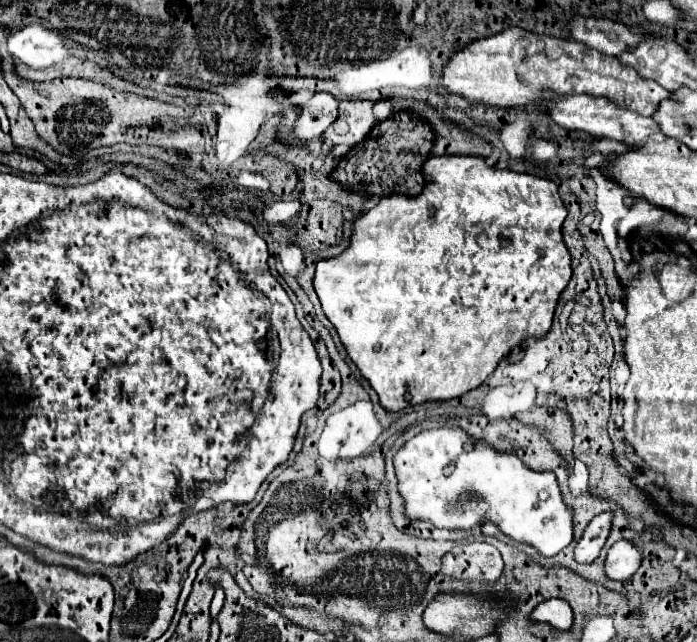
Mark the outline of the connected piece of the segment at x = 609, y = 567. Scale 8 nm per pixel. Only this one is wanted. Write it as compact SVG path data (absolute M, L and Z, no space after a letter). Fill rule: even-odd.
M628 539L616 541L606 557L606 573L614 581L630 579L642 563L642 551Z

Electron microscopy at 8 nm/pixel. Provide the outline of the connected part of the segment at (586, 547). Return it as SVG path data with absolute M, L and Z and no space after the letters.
M610 511L594 517L590 521L590 525L586 527L582 539L576 545L576 551L574 551L576 561L578 563L592 563L600 555L608 535L610 535L610 529L612 529L612 513Z

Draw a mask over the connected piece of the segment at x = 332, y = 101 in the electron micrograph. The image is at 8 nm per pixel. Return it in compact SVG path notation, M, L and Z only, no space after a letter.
M316 93L306 105L300 107L300 117L294 135L308 141L320 137L330 123L338 117L338 99L332 93Z

